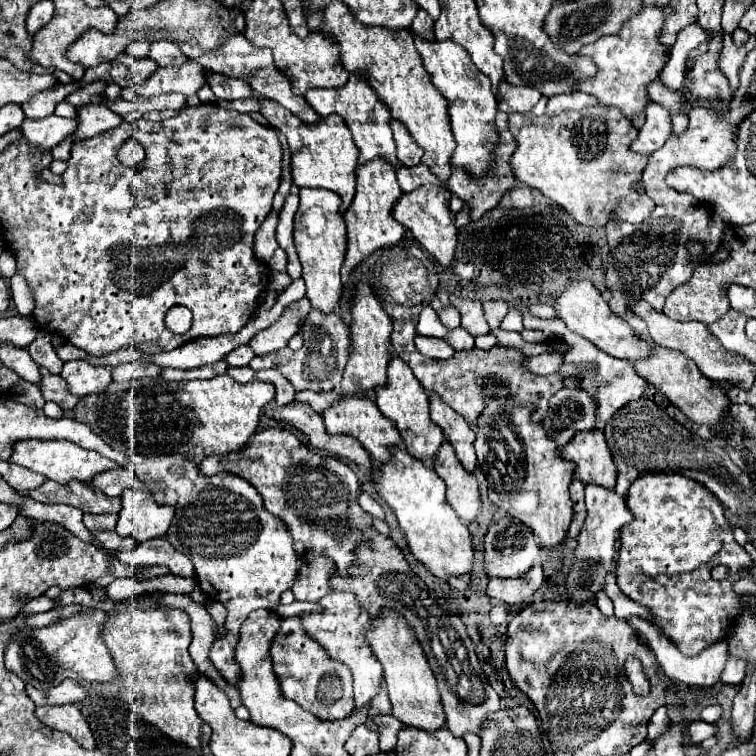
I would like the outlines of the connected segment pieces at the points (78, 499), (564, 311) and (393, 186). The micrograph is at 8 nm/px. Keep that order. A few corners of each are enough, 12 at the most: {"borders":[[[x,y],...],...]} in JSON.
{"borders":[[[44,480],[20,494],[44,504],[70,504],[92,514],[120,512],[108,498],[82,482]],[[570,280],[554,304],[572,332],[632,362],[650,344],[610,310],[590,280]],[[384,158],[356,166],[344,212],[342,282],[376,252],[404,238],[392,208],[402,196]]]}

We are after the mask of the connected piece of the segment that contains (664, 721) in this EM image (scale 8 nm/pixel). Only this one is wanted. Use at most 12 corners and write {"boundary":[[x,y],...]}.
{"boundary":[[658,708],[648,722],[648,740],[656,740],[668,728],[666,708]]}

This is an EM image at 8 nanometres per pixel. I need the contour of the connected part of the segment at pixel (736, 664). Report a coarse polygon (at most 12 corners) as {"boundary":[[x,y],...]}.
{"boundary":[[730,656],[722,682],[736,686],[746,676],[746,662]]}

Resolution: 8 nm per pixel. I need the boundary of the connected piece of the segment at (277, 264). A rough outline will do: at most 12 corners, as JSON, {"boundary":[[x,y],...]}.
{"boundary":[[277,248],[268,262],[274,272],[286,270],[286,252]]}

